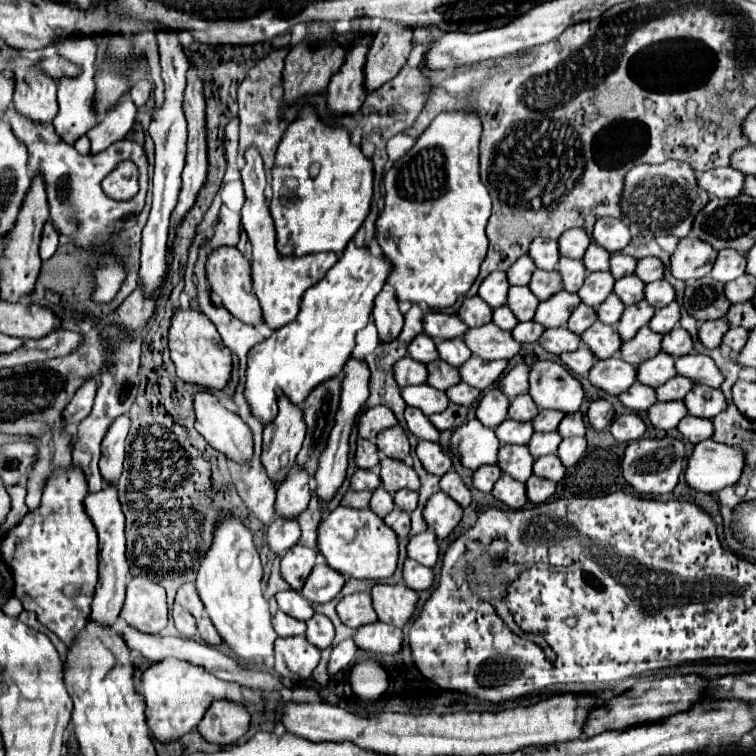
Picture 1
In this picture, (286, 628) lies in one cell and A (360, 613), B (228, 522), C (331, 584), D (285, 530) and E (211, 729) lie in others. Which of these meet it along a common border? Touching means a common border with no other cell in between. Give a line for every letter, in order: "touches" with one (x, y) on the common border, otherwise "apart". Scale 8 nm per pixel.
A: apart
B: touches (273, 627)
C: apart
D: apart
E: apart

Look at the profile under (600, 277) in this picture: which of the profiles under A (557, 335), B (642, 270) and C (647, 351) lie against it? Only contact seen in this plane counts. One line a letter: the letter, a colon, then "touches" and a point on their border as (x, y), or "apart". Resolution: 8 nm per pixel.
A: apart
B: apart
C: apart

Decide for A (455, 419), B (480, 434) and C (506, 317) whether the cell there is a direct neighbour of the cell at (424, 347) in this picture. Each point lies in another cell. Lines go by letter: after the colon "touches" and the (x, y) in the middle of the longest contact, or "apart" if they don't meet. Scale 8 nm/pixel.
A: apart
B: apart
C: apart

